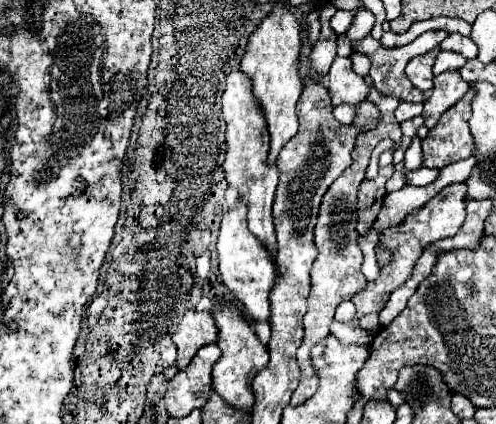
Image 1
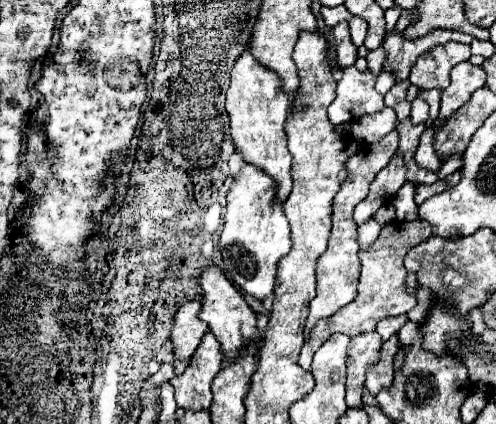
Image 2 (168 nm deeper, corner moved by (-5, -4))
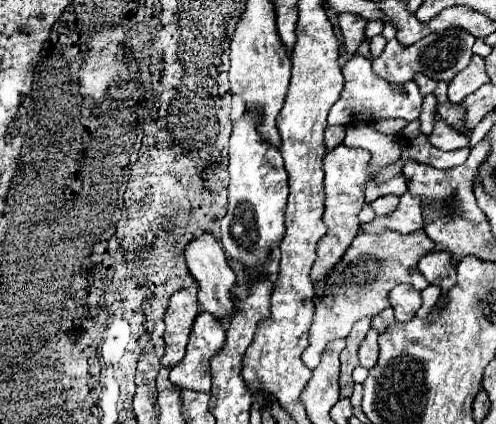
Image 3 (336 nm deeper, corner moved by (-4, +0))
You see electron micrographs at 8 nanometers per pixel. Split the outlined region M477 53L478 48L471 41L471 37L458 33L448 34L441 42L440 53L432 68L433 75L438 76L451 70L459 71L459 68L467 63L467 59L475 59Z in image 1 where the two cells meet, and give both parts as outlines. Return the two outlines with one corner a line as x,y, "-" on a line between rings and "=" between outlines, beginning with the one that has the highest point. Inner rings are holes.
458,33
448,34
441,42
440,51
451,51
461,54
466,59
472,60
477,57
478,48
471,41
471,37
=
440,51
432,68
433,75
438,76
443,72
457,70
467,63
467,59
456,52

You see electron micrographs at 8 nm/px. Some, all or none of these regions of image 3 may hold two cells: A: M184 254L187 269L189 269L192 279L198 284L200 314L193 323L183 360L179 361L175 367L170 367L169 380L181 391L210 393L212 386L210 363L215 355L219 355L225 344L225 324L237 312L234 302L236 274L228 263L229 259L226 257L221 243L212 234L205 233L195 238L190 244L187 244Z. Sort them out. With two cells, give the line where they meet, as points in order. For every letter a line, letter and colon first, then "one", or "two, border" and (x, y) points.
A: two, border (200, 311), (208, 311), (224, 324)

